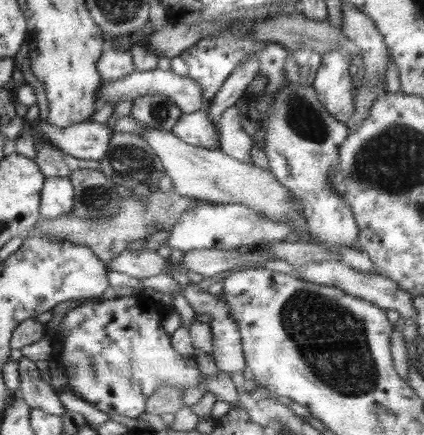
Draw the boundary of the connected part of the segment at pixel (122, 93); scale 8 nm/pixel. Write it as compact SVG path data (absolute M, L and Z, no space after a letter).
M157 67L152 70L135 70L135 72L131 72L131 74L128 74L125 78L115 81L116 82L104 82L100 95L97 96L97 108L101 109L104 104L107 103L116 106L120 102L129 99L133 100L147 94L158 93L169 96L169 98L181 109L183 114L191 114L192 112L199 110L203 104L205 104L203 97L201 96L203 90L195 79L191 78L189 75L179 76L176 73L173 73L171 69L162 70Z

